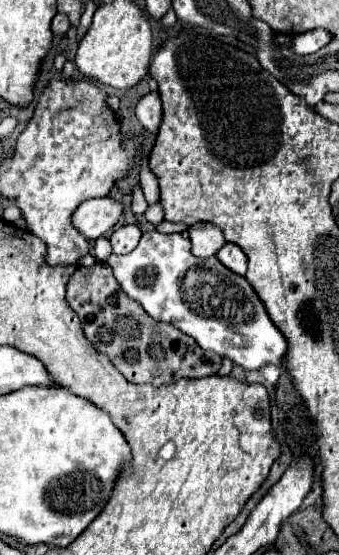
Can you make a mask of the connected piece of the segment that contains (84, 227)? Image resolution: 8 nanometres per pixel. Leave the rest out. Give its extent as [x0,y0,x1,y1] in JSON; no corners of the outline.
[73,196,123,240]

